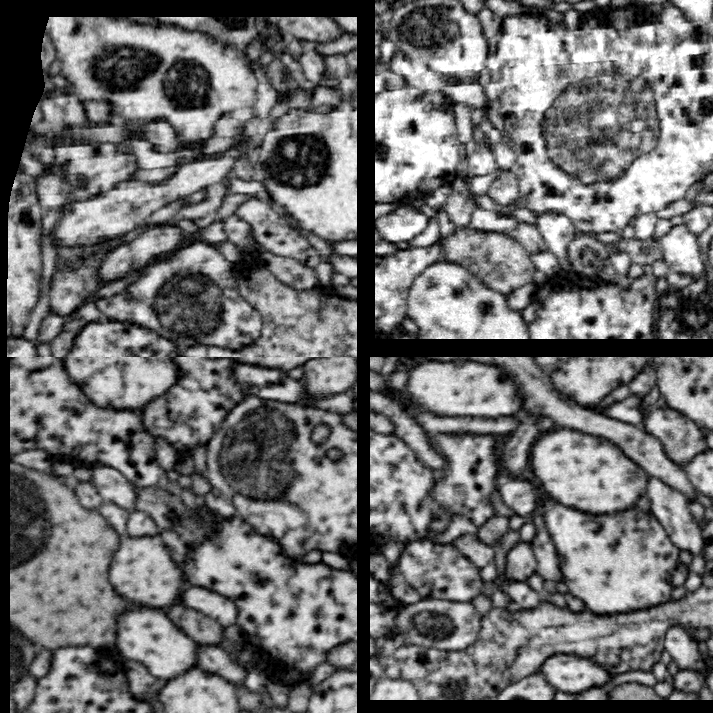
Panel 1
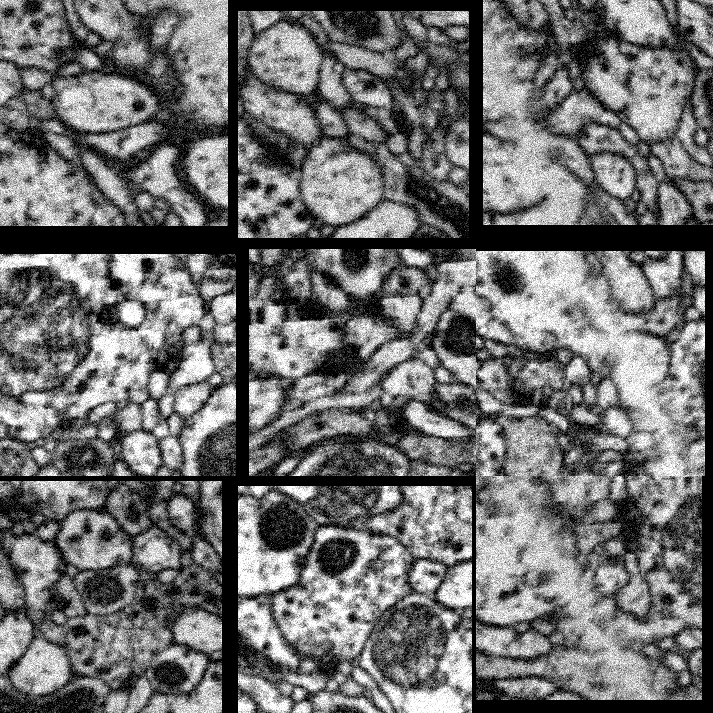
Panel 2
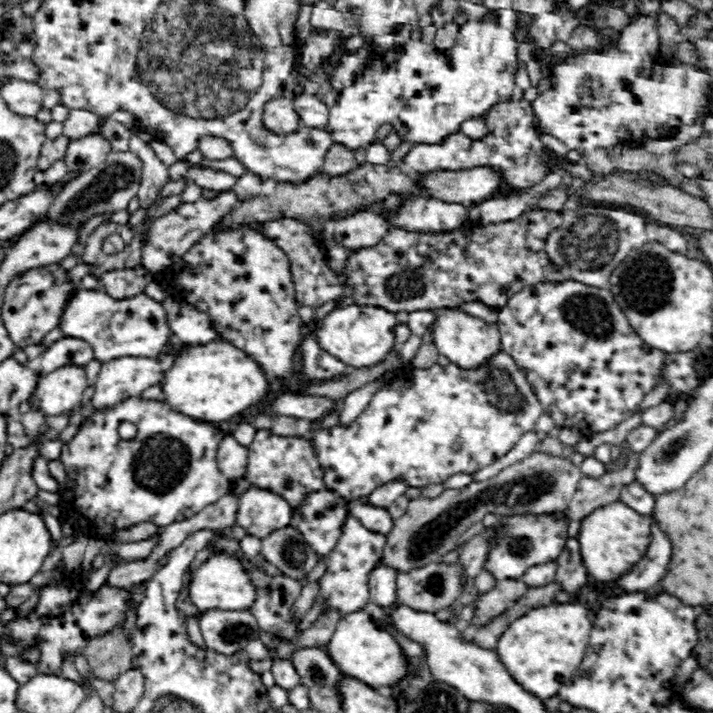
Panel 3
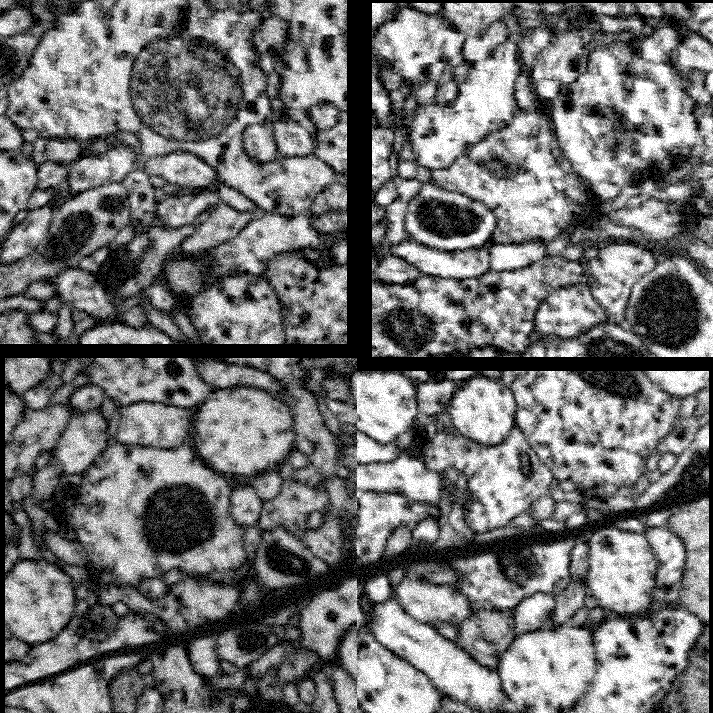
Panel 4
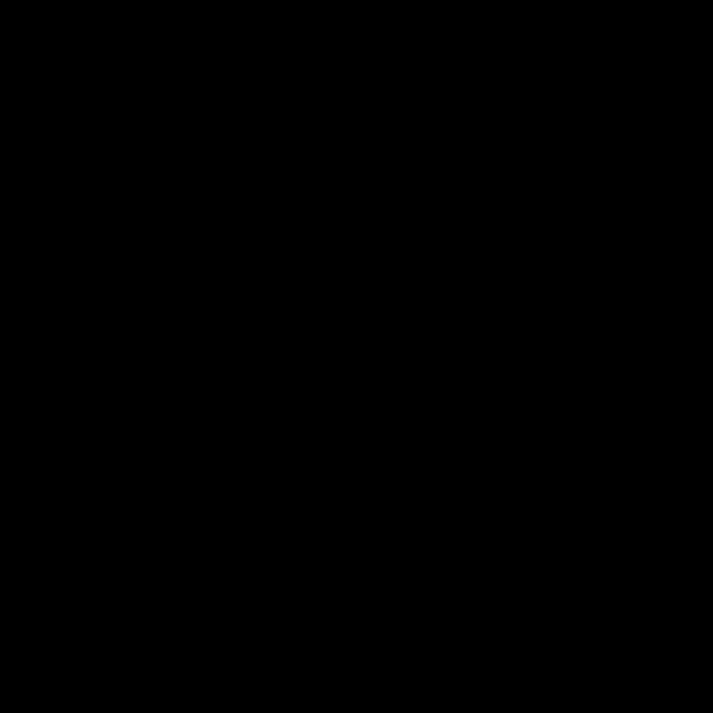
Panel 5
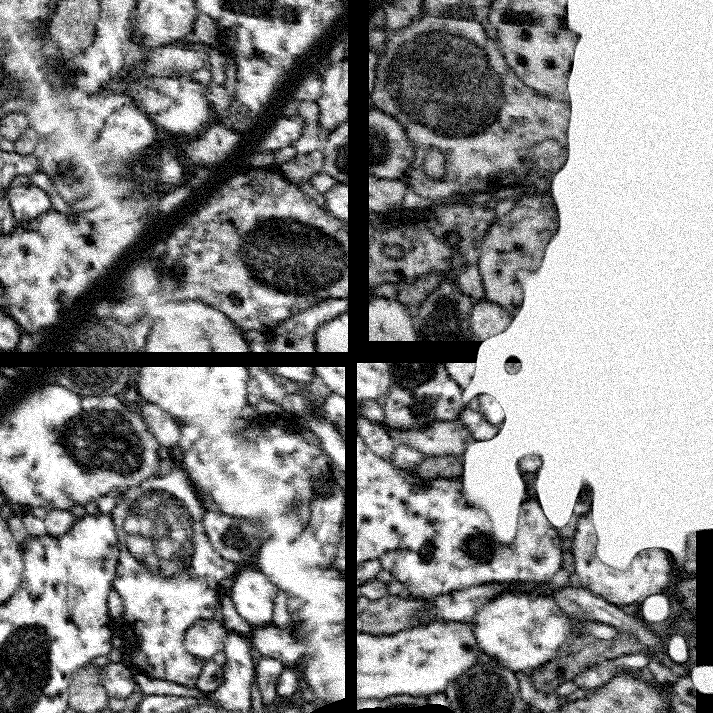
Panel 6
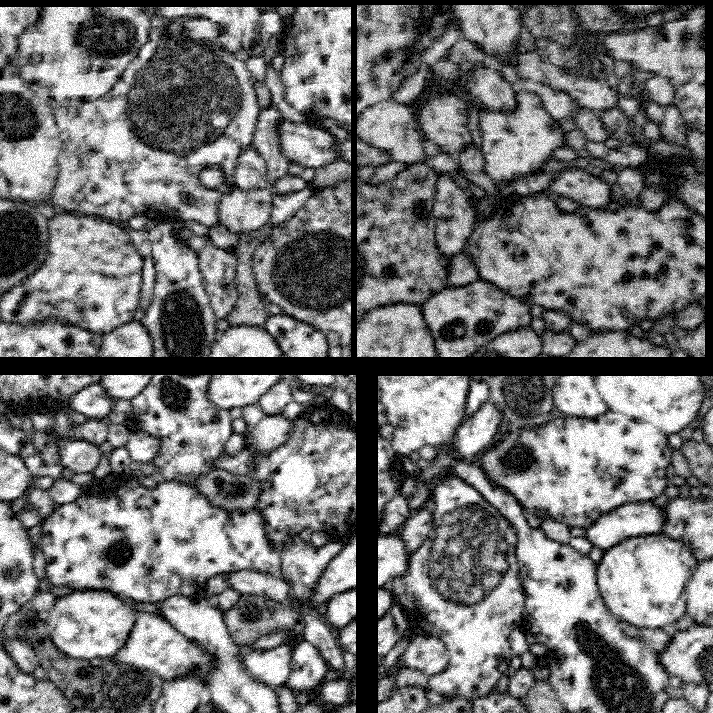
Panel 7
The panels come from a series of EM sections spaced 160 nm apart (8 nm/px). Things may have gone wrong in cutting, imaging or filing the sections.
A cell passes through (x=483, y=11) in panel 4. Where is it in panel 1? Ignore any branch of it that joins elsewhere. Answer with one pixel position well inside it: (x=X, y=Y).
(x=311, y=28)

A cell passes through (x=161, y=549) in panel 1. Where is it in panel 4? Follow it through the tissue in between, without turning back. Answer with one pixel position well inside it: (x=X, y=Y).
(x=620, y=567)

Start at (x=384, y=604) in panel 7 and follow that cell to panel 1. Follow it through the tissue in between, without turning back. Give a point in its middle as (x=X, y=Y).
(x=566, y=674)

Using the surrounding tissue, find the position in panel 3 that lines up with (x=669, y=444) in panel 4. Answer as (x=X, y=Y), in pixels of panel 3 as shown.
(x=663, y=396)

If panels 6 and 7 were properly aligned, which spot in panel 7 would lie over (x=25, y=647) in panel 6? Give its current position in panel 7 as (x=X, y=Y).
(x=602, y=662)

